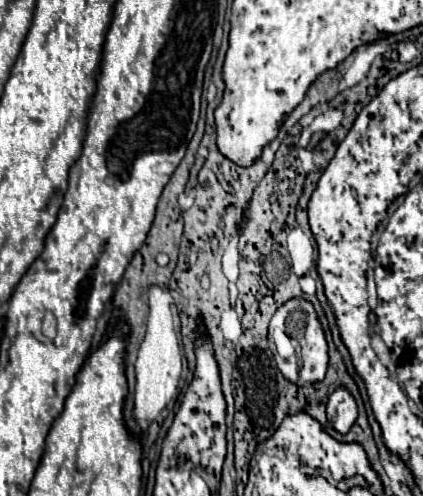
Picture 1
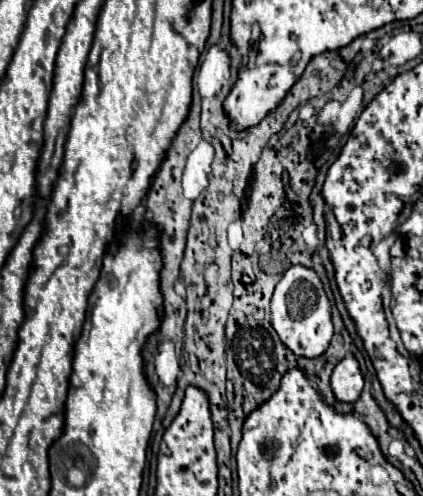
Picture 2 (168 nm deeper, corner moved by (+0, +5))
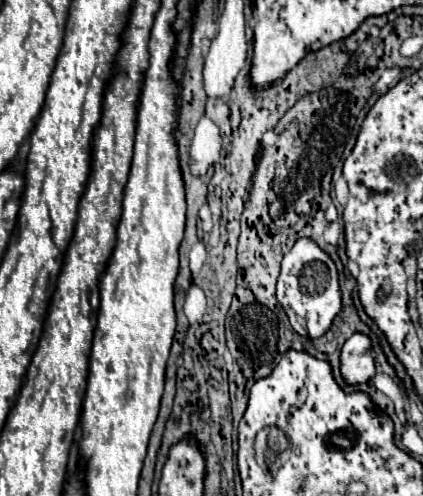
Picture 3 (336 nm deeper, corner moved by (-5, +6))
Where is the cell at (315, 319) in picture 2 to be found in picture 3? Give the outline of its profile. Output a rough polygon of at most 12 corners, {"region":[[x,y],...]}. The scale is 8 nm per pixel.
{"region":[[312,241],[276,287],[292,329],[322,337],[340,313],[338,271]]}

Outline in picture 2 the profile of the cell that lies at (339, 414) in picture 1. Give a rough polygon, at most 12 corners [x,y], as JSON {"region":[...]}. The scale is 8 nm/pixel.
{"region":[[353,354],[331,374],[337,400],[355,402],[363,374]]}

